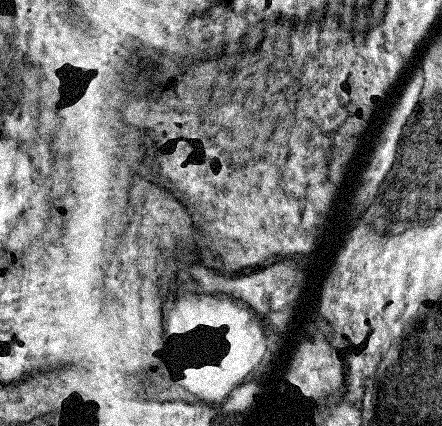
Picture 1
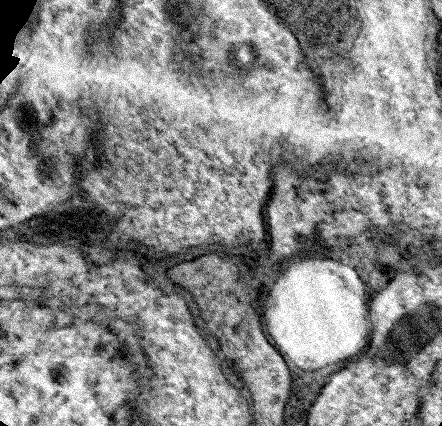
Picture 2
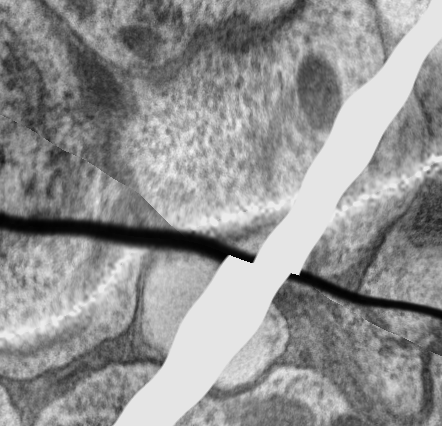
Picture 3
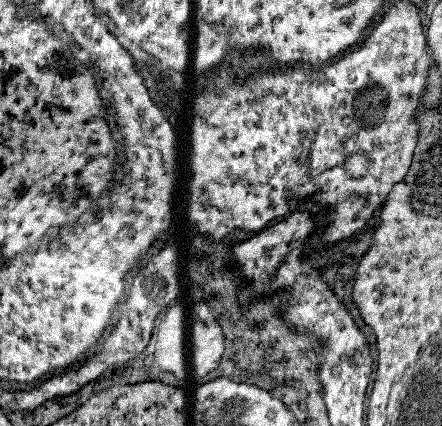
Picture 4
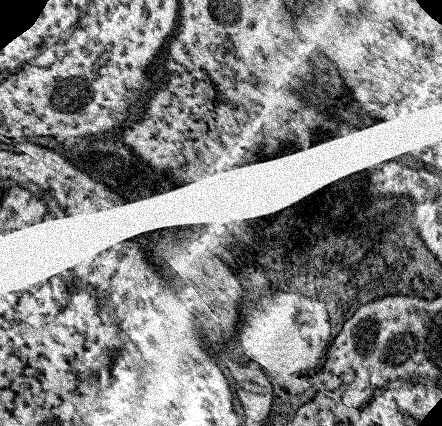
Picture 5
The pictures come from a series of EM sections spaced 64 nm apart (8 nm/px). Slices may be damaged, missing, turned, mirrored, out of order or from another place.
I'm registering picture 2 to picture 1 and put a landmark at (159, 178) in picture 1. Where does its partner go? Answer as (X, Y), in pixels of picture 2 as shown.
(166, 263)

